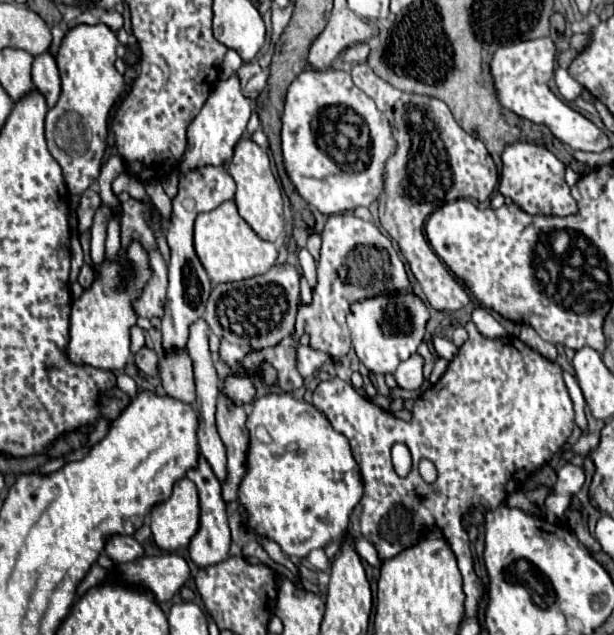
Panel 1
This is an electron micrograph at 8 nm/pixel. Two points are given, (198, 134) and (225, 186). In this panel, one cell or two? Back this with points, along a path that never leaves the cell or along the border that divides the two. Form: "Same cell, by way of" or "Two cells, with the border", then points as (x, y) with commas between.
Two cells, with the border (181, 173), (187, 172), (191, 169), (196, 169), (197, 167), (204, 167), (205, 165), (227, 164)

